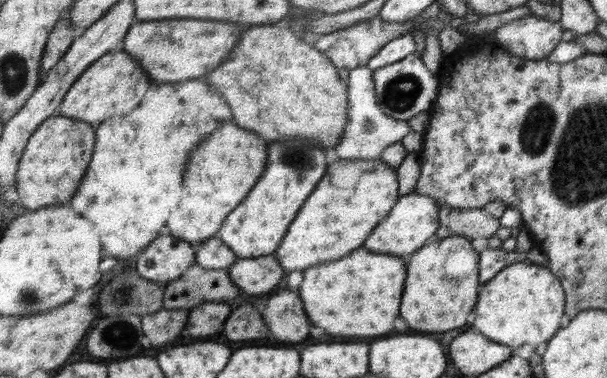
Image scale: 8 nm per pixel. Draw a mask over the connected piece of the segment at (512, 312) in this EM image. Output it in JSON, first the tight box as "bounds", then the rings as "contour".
{"bounds":[474,260,564,350],"contour":[[[526,260],[514,261],[484,286],[478,298],[474,326],[488,338],[494,338],[494,342],[510,346],[511,350],[524,344],[536,346],[550,340],[550,336],[558,330],[564,303],[561,284],[546,267],[533,265]]]}

